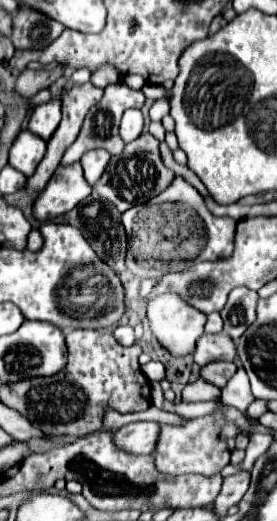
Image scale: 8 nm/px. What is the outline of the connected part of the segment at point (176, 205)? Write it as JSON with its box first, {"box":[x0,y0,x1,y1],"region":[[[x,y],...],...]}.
{"box":[123,175,237,279],"region":[[[175,175],[169,189],[145,205],[133,205],[123,213],[127,231],[127,267],[139,277],[159,279],[175,265],[193,265],[197,261],[217,261],[233,253],[233,235],[237,221],[215,217],[203,197],[181,177]]]}

